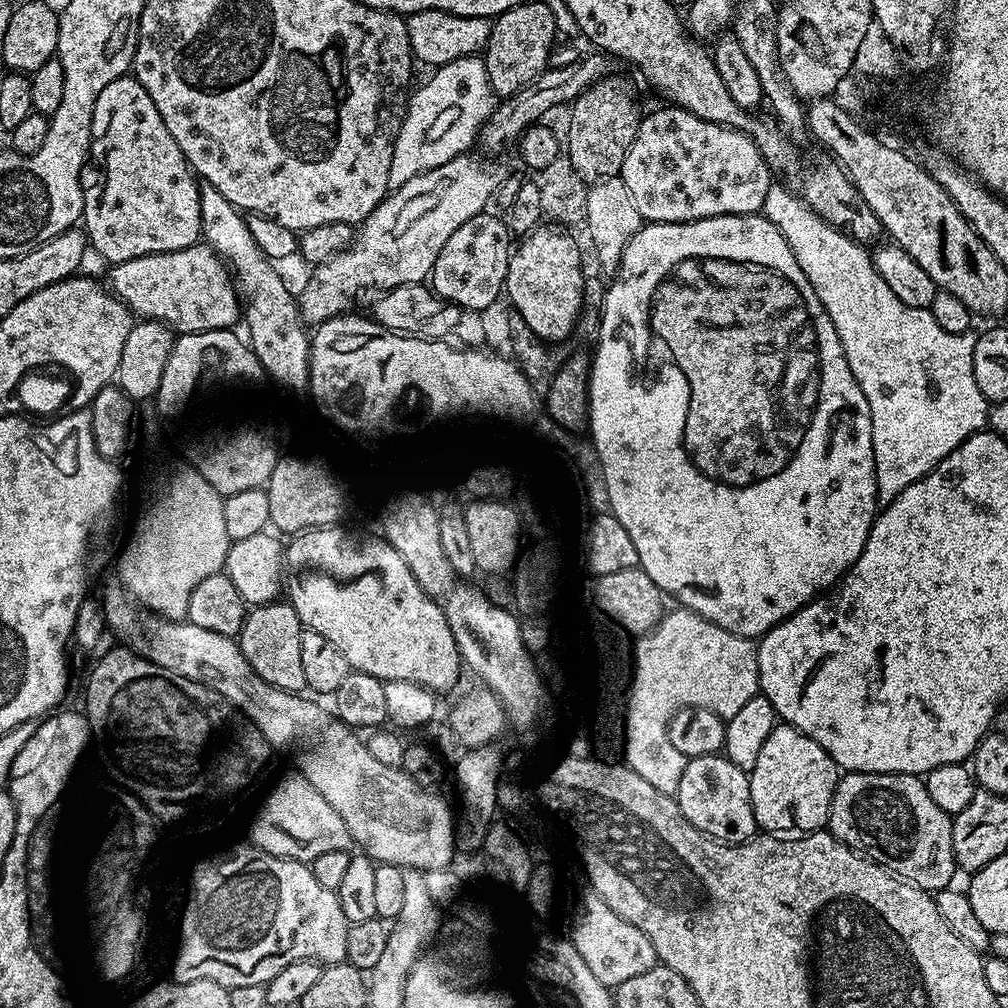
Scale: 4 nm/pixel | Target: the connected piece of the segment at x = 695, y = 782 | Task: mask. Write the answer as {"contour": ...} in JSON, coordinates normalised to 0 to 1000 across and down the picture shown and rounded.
{"contour":[[[721,749],[691,750],[683,757],[679,772],[683,791],[677,794],[679,809],[692,823],[717,837],[740,837],[750,832],[752,818],[746,799],[746,775],[743,767],[723,754]]]}

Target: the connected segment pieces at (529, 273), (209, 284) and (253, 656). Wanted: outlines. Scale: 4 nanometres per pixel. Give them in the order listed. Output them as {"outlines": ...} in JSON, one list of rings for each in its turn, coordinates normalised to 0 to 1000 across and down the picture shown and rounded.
{"outlines":[[[[549,220],[537,221],[521,234],[524,235],[517,240],[516,247],[513,250],[511,247],[504,255],[504,271],[500,277],[502,294],[508,297],[507,305],[522,315],[522,323],[526,323],[530,331],[545,339],[556,339],[552,337],[560,337],[567,328],[572,328],[581,297],[574,246],[563,226]]],[[[195,240],[187,246],[172,250],[154,250],[148,254],[129,256],[120,262],[110,263],[111,282],[109,286],[127,307],[136,314],[145,317],[159,317],[176,330],[207,329],[231,324],[233,317],[240,313],[240,299],[235,291],[228,267],[205,240]]],[[[271,597],[268,599],[260,599],[251,602],[249,606],[243,610],[242,620],[238,622],[238,630],[236,638],[240,649],[244,653],[244,657],[248,657],[248,661],[252,661],[255,669],[274,683],[279,683],[285,687],[295,688],[301,688],[306,683],[304,677],[304,668],[300,665],[300,633],[298,632],[300,620],[296,609],[290,604],[289,599],[285,597]]]]}

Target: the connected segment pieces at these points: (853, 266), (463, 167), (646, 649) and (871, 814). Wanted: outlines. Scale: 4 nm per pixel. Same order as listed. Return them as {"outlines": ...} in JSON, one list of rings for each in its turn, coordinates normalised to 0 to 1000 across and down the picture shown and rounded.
{"outlines":[[[[768,181],[764,185],[764,188],[760,188],[760,200],[756,207],[756,213],[765,222],[772,224],[776,236],[780,236],[784,248],[788,248],[788,256],[792,256],[792,264],[796,264],[796,272],[800,272],[800,276],[804,276],[804,284],[808,284],[808,292],[812,292],[815,304],[823,312],[823,319],[827,319],[827,323],[831,327],[831,335],[835,339],[835,347],[839,351],[839,359],[843,363],[843,367],[847,371],[855,391],[859,391],[859,399],[863,403],[865,441],[867,442],[867,458],[869,459],[869,486],[874,497],[883,497],[895,486],[899,486],[899,482],[911,478],[911,474],[926,468],[956,436],[973,428],[981,420],[982,399],[974,391],[974,387],[970,387],[970,379],[966,379],[966,343],[968,342],[968,333],[963,328],[958,328],[954,331],[942,331],[939,327],[935,327],[935,323],[931,323],[931,319],[927,319],[927,312],[924,308],[899,304],[899,300],[892,298],[888,294],[887,288],[883,288],[883,284],[879,284],[879,280],[875,280],[875,272],[871,272],[862,247],[857,247],[860,245],[856,241],[846,238],[840,230],[833,230],[826,222],[821,222],[799,198],[794,197],[785,187],[777,182]]],[[[468,154],[446,157],[446,161],[438,165],[424,167],[422,171],[415,172],[398,187],[388,188],[381,199],[352,227],[349,241],[309,267],[310,275],[303,280],[302,287],[296,290],[298,313],[303,322],[313,323],[328,313],[338,313],[342,309],[341,294],[353,294],[364,286],[384,288],[400,282],[420,282],[428,275],[431,260],[435,252],[438,252],[438,244],[442,244],[446,232],[450,232],[450,228],[454,228],[458,220],[466,220],[466,216],[481,209],[500,180],[502,168],[492,160],[495,158]]],[[[671,601],[668,607],[666,604],[654,622],[642,628],[634,639],[631,677],[627,691],[621,694],[625,760],[637,772],[643,766],[651,766],[651,770],[675,770],[675,750],[671,746],[655,746],[659,714],[666,718],[671,707],[679,702],[707,702],[719,712],[732,708],[754,687],[752,643],[743,632],[728,629],[678,601]]],[[[837,766],[833,775],[829,777],[829,791],[825,793],[825,808],[821,811],[820,820],[826,829],[831,830],[837,837],[842,837],[847,844],[868,853],[886,869],[900,873],[902,877],[909,878],[910,881],[918,883],[939,882],[945,875],[944,868],[949,868],[948,851],[946,849],[946,831],[944,830],[944,811],[940,807],[931,804],[927,792],[919,784],[917,774],[912,769],[900,770],[897,766]]]]}

